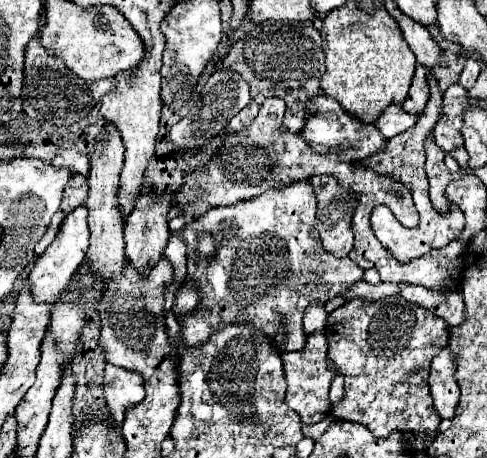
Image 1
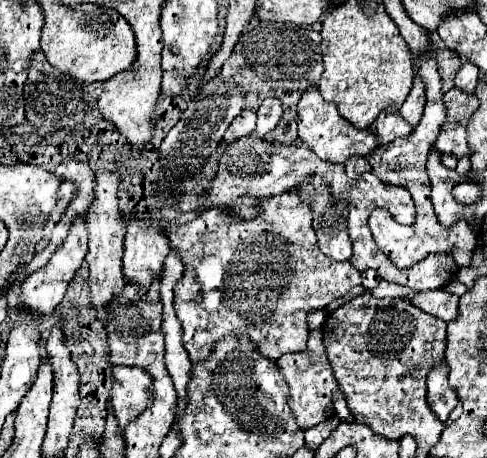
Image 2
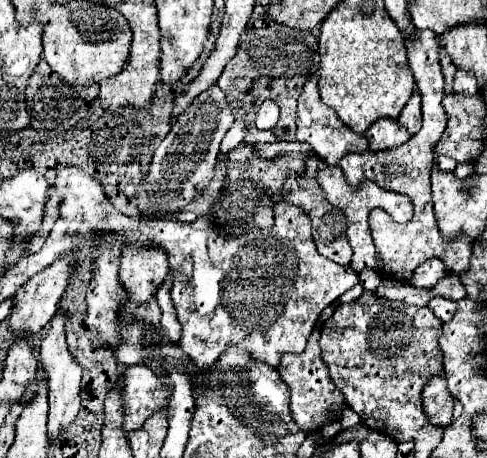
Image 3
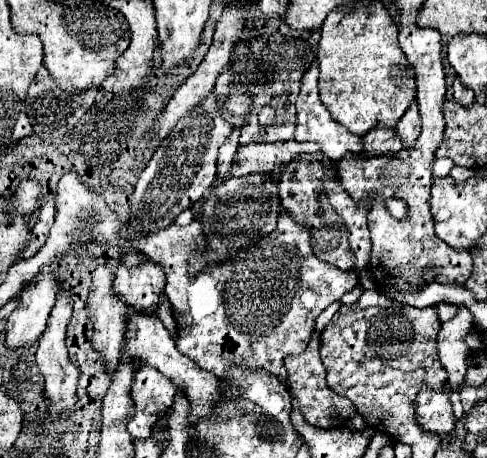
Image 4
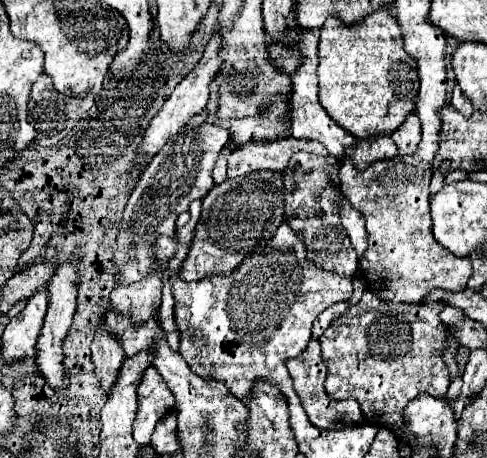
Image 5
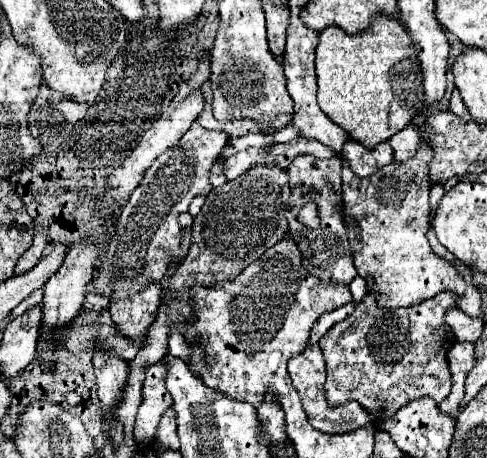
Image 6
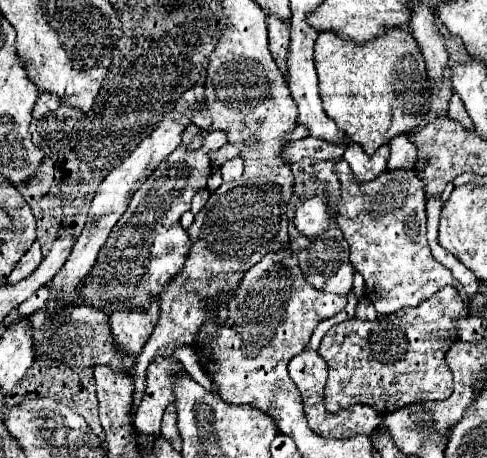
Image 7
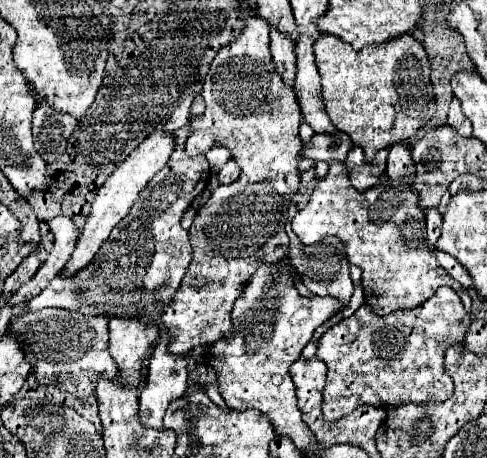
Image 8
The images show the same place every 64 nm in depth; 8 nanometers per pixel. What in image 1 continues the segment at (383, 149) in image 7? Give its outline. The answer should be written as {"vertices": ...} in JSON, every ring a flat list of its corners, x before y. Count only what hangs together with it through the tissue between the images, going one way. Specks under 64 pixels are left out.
{"vertices":[[390,104,380,118,376,120,376,126,380,128,382,136,386,140,390,140,396,134,402,134,404,130,408,130,410,126,414,126,418,120,418,116,414,116,412,112,406,112,400,104]]}

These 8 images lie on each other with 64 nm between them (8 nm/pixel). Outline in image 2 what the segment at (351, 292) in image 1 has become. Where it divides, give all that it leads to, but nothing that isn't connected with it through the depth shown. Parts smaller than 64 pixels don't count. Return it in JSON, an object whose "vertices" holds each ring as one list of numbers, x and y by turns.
{"vertices":[[384,280,376,288,364,290,364,292,374,296,374,298,404,298,404,300,410,300,416,294,414,290,408,290,400,284,390,284,390,282,384,282]]}

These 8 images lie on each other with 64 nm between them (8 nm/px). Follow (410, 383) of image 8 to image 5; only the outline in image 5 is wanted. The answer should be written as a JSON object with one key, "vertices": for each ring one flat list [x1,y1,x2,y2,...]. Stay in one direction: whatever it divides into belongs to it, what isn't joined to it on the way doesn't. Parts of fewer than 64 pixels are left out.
{"vertices":[[370,290,364,292,356,306,350,306,340,318,336,318,328,330,320,336,322,360,328,368,326,392,336,398,354,398,360,404,364,420,376,428,398,432,404,428,404,408,412,398,426,392,432,396,446,396,448,368,440,360,440,348,444,348,444,324,438,314,444,304,388,304,376,298]]}

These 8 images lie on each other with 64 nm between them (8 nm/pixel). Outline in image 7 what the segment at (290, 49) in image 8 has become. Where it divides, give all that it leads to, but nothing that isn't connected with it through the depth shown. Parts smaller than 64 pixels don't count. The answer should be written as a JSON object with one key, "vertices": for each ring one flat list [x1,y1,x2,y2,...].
{"vertices":[[268,12,268,36,270,36,270,52,274,62,286,72,286,56,288,56,288,34,290,22,278,18,276,14]]}

